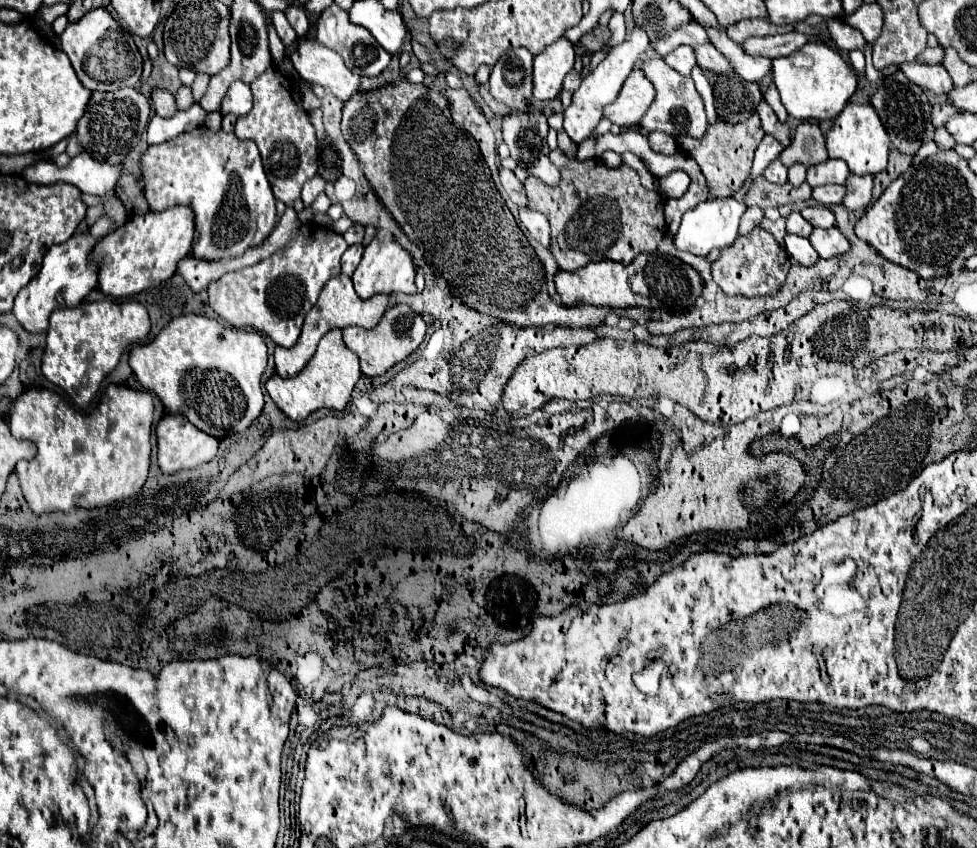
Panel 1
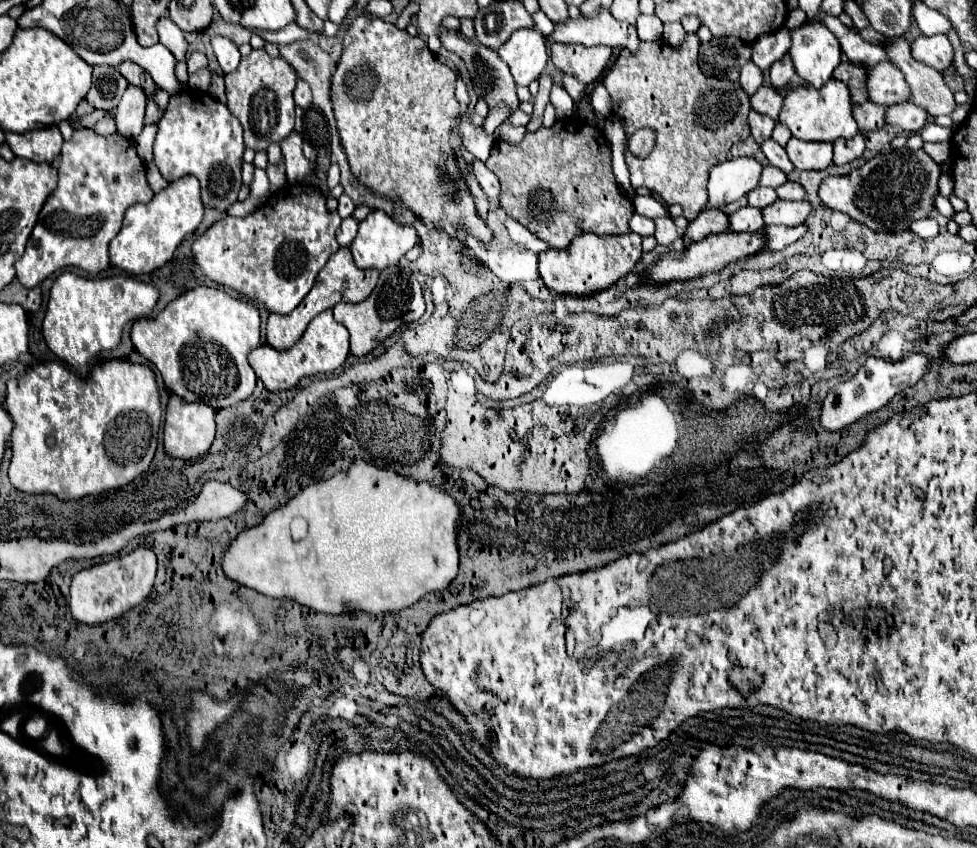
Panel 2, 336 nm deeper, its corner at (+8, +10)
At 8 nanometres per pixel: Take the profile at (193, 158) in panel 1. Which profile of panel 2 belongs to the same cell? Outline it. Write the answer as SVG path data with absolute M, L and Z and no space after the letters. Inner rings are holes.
M189 90L181 96L171 96L169 106L159 120L159 130L153 146L153 162L167 182L183 176L197 176L201 184L201 200L205 206L223 214L237 202L243 166L243 126L227 110L225 104L209 96L209 92Z

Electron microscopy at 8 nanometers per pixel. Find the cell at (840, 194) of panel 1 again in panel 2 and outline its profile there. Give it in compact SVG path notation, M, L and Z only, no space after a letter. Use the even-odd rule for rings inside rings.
M767 140L767 142L763 142L761 150L763 150L763 154L767 156L767 160L769 160L773 166L777 166L779 170L783 170L785 174L791 174L791 172L795 170L795 166L791 164L791 160L789 160L789 156L787 156L785 148L783 148L783 146L779 146L777 142Z

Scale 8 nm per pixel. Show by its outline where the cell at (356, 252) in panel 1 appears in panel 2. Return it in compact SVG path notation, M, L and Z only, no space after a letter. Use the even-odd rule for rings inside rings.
M345 218L343 224L337 230L337 244L347 248L353 242L355 234L357 234L357 222L355 222L355 218Z

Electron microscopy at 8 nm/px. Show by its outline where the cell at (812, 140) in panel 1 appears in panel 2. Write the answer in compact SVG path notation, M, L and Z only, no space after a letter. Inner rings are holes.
M763 86L751 96L751 108L755 112L759 112L759 114L765 114L765 116L773 118L777 122L779 120L779 112L783 108L783 94L777 92L771 86Z

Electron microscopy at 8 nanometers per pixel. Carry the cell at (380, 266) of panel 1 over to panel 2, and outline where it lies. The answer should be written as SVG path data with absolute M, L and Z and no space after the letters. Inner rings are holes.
M373 210L363 222L359 222L359 232L351 244L353 260L359 268L389 268L399 264L399 260L417 244L417 232L413 226L401 226L393 222L383 210Z

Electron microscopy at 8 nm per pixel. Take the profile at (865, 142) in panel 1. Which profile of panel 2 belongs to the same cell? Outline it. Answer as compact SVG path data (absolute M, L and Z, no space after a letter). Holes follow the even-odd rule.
M831 78L821 90L811 86L801 86L789 90L783 100L783 112L779 122L785 124L795 138L805 142L835 142L839 138L851 140L859 134L859 126L853 118L853 100L847 84Z

